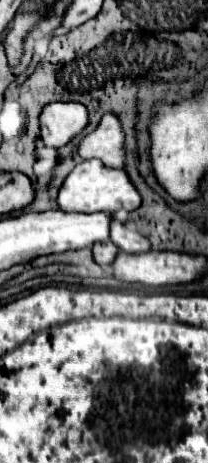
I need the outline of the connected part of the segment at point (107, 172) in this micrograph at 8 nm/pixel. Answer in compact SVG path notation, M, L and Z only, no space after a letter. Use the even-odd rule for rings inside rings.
M83 160L79 162L73 172L65 178L59 188L57 202L63 212L133 212L141 204L141 194L131 182L129 174L123 168L105 166L101 160Z

